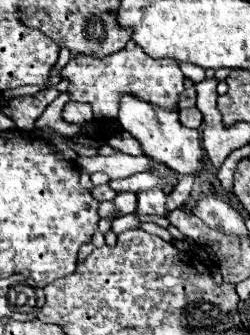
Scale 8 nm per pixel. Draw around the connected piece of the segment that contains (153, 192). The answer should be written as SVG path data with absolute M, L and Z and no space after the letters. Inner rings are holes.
M152 187L148 191L140 191L138 193L138 211L140 215L146 213L154 213L164 217L166 215L166 193L158 187Z

